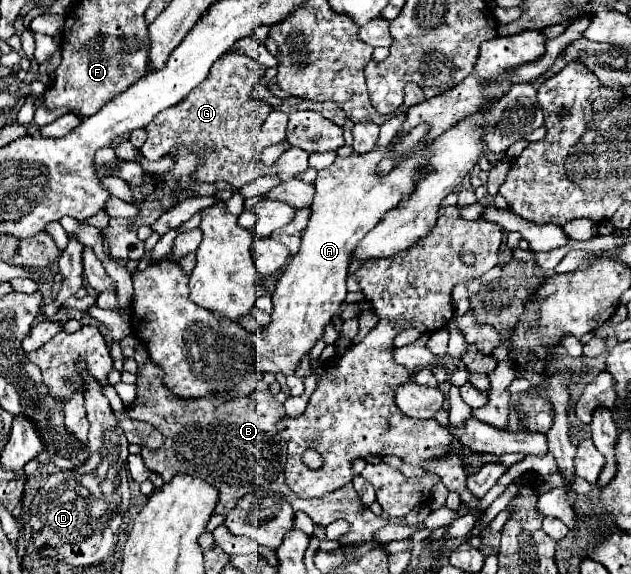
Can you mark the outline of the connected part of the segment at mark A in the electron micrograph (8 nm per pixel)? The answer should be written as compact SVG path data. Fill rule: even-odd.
M418 125L400 141L376 147L364 155L352 153L346 159L336 157L330 167L318 171L308 229L302 233L300 251L290 259L290 265L276 283L272 319L260 333L248 333L240 323L190 301L188 277L172 261L152 263L146 271L134 273L132 329L146 345L150 359L164 369L164 387L174 397L200 399L226 395L230 391L236 391L240 397L250 397L260 383L258 367L262 367L262 375L296 373L302 357L310 355L348 293L346 273L354 245L376 227L384 213L394 209L402 197L410 195L418 183L420 167L428 157L428 145L418 145L424 133L428 133L426 125ZM392 153L398 157L396 169L386 177L378 177L378 161Z

